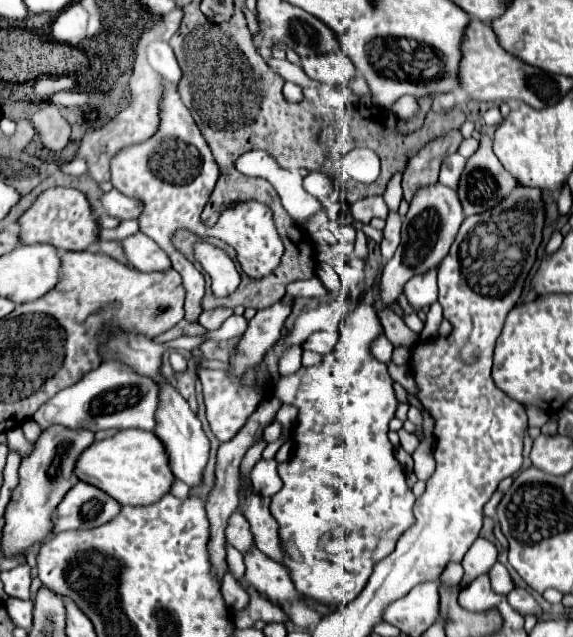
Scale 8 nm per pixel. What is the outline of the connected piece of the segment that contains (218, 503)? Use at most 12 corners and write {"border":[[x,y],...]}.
{"border":[[271,396],[219,446],[207,496],[211,572],[227,570],[225,532],[237,510],[237,470],[281,402]]}

